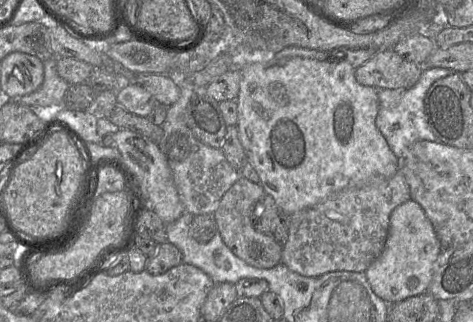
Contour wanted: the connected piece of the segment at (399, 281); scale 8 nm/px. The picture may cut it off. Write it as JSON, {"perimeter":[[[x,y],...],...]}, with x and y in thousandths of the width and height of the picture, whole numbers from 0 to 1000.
{"perimeter":[[[865,618],[827,661],[814,764],[774,835],[774,863],[791,910],[820,944],[905,907],[932,761],[911,686],[892,643]]]}

